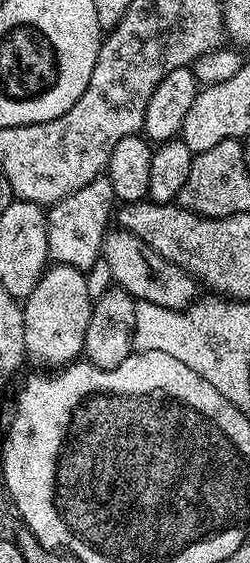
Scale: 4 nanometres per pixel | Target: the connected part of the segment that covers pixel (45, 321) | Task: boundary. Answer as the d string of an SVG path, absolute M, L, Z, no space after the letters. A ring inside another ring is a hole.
M51 264L42 274L40 283L32 291L32 295L24 298L22 314L24 315L24 343L26 356L31 362L39 361L42 367L65 367L83 356L84 335L88 331L88 319L94 310L90 285L86 282L87 274L71 265Z

